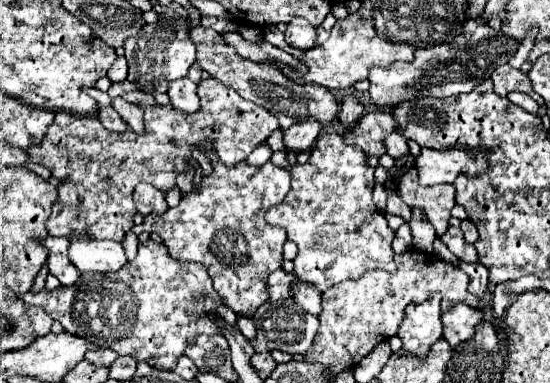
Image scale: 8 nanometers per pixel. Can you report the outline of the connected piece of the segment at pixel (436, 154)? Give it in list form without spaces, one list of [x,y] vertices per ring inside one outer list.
[[[423,147],[419,157],[415,159],[415,169],[419,173],[421,185],[439,185],[439,183],[453,183],[459,173],[477,175],[489,167],[485,153],[467,155],[461,149],[451,151],[437,151]]]

